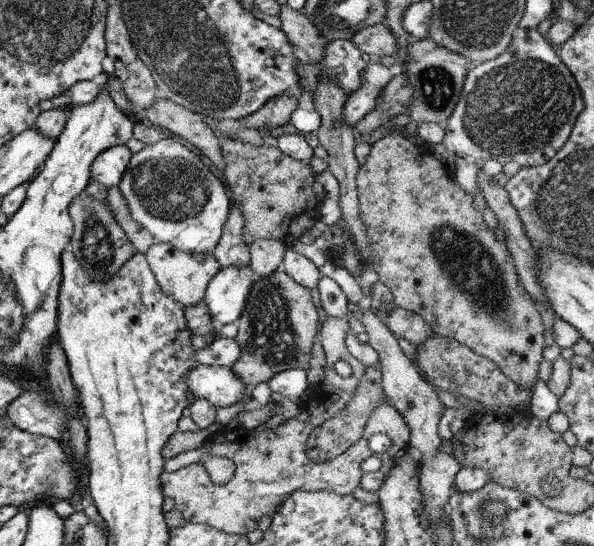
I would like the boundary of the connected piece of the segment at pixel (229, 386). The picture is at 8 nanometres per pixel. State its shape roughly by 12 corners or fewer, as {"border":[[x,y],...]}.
{"border":[[197,364],[184,383],[190,402],[215,408],[251,399],[231,367]]}

